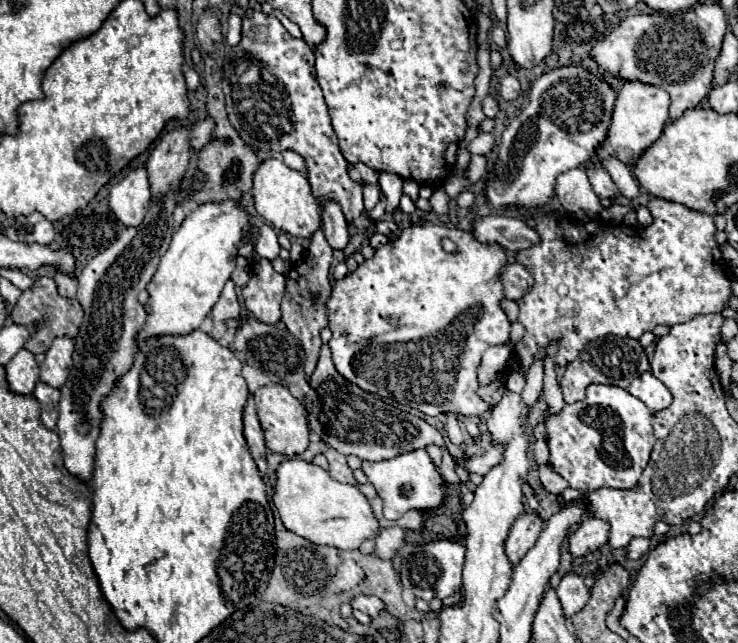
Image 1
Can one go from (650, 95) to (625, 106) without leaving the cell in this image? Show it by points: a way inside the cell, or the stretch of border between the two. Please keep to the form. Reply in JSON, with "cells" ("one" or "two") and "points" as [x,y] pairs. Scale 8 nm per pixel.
{"cells":"one","points":[[636,95]]}

